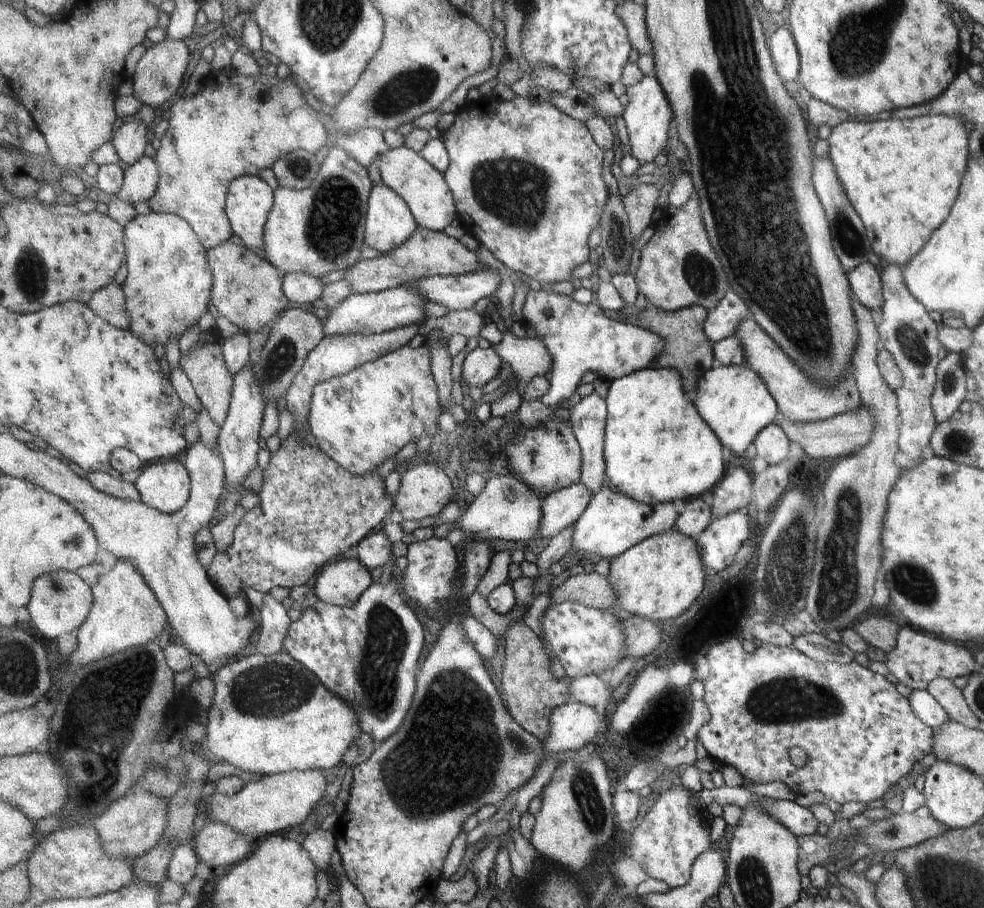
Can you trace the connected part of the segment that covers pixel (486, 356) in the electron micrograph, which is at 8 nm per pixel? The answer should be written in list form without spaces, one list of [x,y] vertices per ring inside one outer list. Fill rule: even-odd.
[[[493,346],[488,349],[479,347],[473,349],[466,356],[461,368],[461,376],[465,381],[463,391],[468,386],[483,388],[485,384],[499,376],[504,364],[504,360]]]

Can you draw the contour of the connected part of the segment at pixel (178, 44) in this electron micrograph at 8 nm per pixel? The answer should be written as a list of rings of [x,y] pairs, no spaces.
[[[168,36],[161,43],[153,44],[148,48],[145,54],[138,62],[135,73],[132,77],[133,95],[152,109],[158,109],[159,106],[169,102],[181,88],[183,76],[189,68],[191,62],[191,50],[185,40],[171,40]]]

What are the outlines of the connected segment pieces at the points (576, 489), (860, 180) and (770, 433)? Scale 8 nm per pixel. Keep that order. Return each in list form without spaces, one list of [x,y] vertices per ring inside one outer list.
[[[573,484],[565,490],[559,490],[542,501],[543,518],[541,520],[541,536],[550,540],[563,532],[566,527],[573,526],[591,502],[589,488],[581,484]]]
[[[887,115],[878,121],[857,122],[855,118],[849,118],[847,121],[834,126],[827,140],[829,162],[833,164],[835,176],[837,176],[839,184],[841,184],[841,188],[843,188],[849,204],[853,206],[853,210],[855,210],[857,216],[859,216],[859,220],[861,220],[870,248],[879,259],[885,260],[887,264],[892,264],[900,268],[904,267],[923,248],[923,244],[929,240],[931,233],[940,224],[943,224],[951,205],[955,202],[955,198],[958,195],[961,176],[963,176],[965,164],[967,164],[968,142],[968,134],[965,132],[960,119],[955,118],[955,116],[919,116],[919,118],[911,118],[911,120],[907,120],[907,118],[895,120]]]
[[[774,422],[755,436],[754,447],[757,456],[762,458],[767,466],[781,464],[789,454],[789,440],[783,434],[783,429]]]

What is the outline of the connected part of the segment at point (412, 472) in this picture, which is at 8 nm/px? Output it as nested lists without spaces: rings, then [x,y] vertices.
[[[421,462],[402,473],[398,493],[394,496],[396,507],[406,520],[423,520],[433,518],[445,508],[445,505],[454,499],[455,489],[451,485],[449,476],[443,472],[439,464],[433,462]]]

